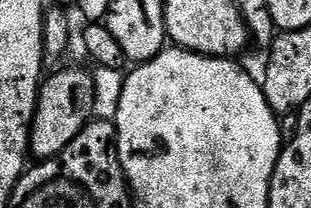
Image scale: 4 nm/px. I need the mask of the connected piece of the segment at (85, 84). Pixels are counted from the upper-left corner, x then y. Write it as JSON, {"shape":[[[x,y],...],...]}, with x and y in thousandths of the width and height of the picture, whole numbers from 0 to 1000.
{"shape":[[[199,332],[138,385],[122,433],[122,510],[96,601],[100,760],[125,779],[186,755],[296,577],[302,529],[302,351],[277,332]]]}

